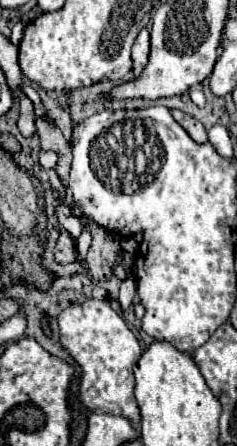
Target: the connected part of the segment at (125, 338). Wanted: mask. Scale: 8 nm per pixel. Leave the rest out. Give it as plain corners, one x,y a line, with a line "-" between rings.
86,299
80,305
70,305
58,317
60,341
70,351
74,363
80,367
80,399
92,411
122,415
136,427
140,425
140,409
134,397
132,367
142,355
140,343
126,327
124,319
108,305
106,299

